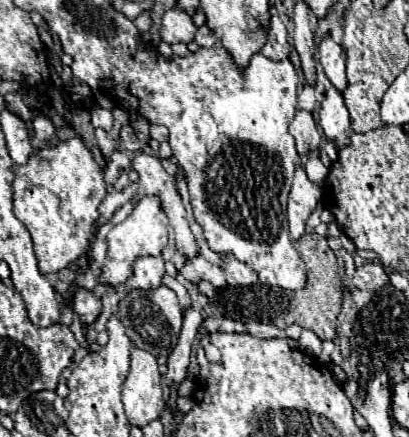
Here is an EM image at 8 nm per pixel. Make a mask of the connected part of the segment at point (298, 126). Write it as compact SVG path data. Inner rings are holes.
M297 110L295 118L291 120L289 132L295 136L299 154L307 154L307 152L320 147L321 132L315 124L311 112L307 112L307 110Z

